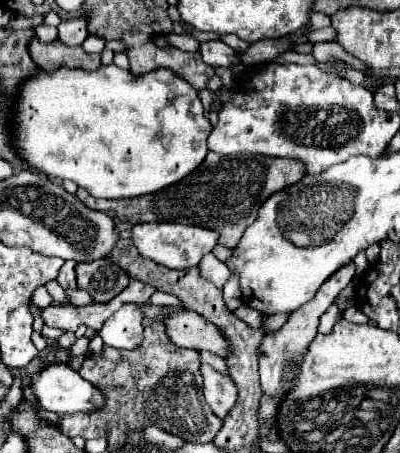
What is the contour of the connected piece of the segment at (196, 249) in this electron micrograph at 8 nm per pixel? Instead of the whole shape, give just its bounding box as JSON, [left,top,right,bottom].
[131,222,217,270]

